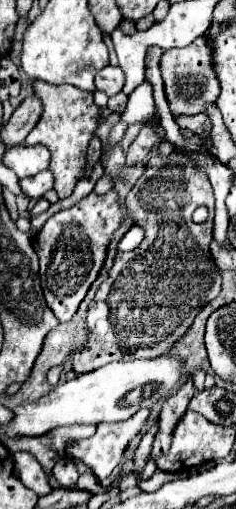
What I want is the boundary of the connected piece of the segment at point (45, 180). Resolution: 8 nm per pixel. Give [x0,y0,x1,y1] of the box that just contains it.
[19,171,53,199]

